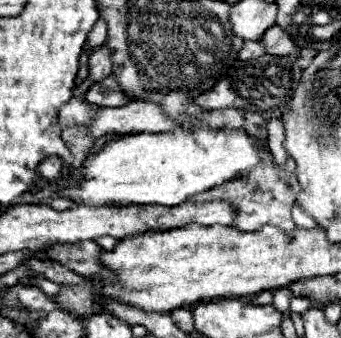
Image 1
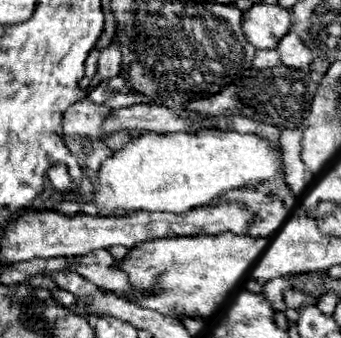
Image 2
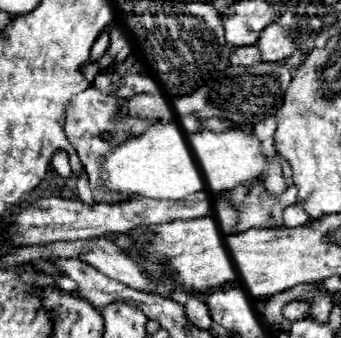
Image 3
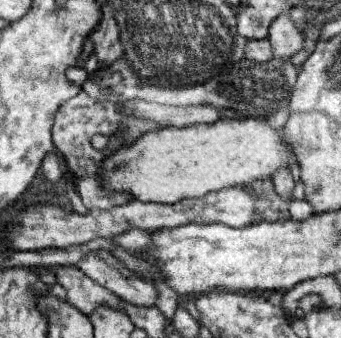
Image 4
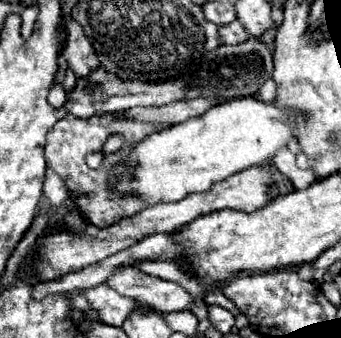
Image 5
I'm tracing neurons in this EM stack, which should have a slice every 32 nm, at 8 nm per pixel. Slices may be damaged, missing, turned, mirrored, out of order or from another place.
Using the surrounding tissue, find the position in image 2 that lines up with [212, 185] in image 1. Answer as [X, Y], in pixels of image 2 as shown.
[219, 190]

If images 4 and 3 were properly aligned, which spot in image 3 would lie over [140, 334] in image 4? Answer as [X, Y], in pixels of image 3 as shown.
[154, 326]

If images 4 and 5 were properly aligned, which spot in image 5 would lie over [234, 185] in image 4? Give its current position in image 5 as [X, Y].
[236, 171]

